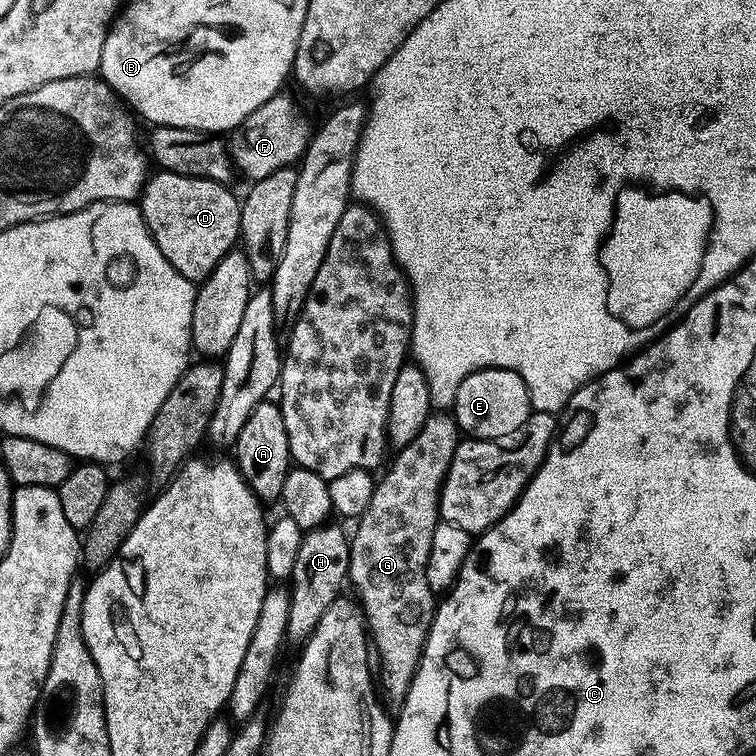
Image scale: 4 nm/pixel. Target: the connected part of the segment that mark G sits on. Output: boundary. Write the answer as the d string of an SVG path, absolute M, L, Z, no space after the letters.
M444 410L433 411L431 416L426 418L422 430L418 430L418 434L414 434L414 438L405 446L399 449L395 454L396 457L387 465L388 473L384 477L375 481L372 497L366 506L366 510L355 521L356 533L353 531L350 536L350 543L352 549L350 550L350 566L348 567L348 580L350 584L356 587L355 595L358 597L358 603L364 610L364 619L368 626L368 635L370 637L371 647L374 649L374 656L380 659L380 672L378 668L378 688L382 693L383 699L386 701L387 707L392 710L399 710L404 706L404 699L408 696L408 691L412 685L412 679L416 673L416 667L420 665L420 655L424 649L424 643L428 637L428 631L432 625L432 619L436 613L436 606L438 603L437 597L432 591L430 582L426 582L426 566L430 558L430 542L434 542L434 530L436 525L441 523L440 518L440 488L444 485L446 474L450 470L450 462L454 458L454 450L459 446L462 439L462 433L459 426L456 425L456 420L452 414Z

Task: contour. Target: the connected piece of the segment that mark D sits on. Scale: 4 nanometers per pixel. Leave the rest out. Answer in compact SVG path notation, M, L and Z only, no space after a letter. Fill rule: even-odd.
M156 170L144 181L144 190L138 197L138 207L158 250L166 254L166 262L178 270L187 280L204 281L222 262L228 252L237 247L240 240L240 206L234 193L228 189L227 183L218 180L207 180L204 176L183 176L177 172Z

